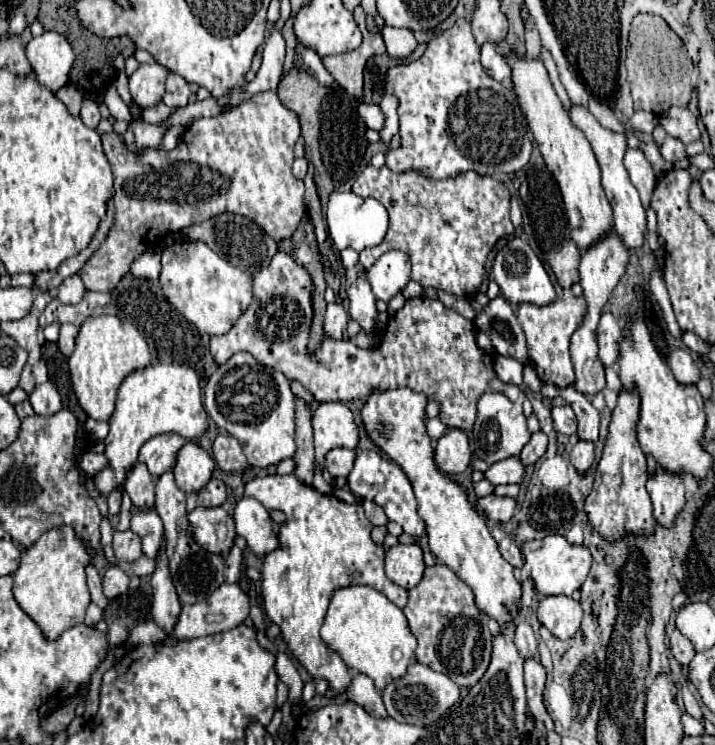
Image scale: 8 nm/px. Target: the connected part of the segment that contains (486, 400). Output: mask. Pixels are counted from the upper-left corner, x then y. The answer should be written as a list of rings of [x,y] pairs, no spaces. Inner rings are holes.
[[[486,393],[478,401],[478,415],[476,415],[476,423],[472,429],[470,447],[472,447],[472,453],[478,459],[486,461],[488,465],[498,463],[508,457],[518,457],[522,447],[530,441],[530,433],[526,429],[526,417],[510,415],[510,411],[512,411],[512,401],[506,399],[506,395],[502,393]]]

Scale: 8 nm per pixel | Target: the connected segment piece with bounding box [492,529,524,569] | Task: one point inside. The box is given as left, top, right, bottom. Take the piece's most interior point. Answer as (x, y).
(507, 545)

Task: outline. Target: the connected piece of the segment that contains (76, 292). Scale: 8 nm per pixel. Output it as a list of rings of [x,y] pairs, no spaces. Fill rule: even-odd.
[[[78,275],[66,277],[58,287],[58,299],[62,303],[78,303],[84,297],[84,293],[86,293],[86,289]]]

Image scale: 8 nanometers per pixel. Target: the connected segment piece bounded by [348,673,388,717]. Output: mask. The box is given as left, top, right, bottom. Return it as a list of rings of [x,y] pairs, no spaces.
[[[358,673],[352,679],[348,693],[350,693],[350,699],[354,703],[358,703],[360,707],[364,707],[370,715],[374,715],[374,717],[388,717],[388,713],[384,709],[384,703],[382,703],[382,695],[376,691],[374,681],[368,675]]]

